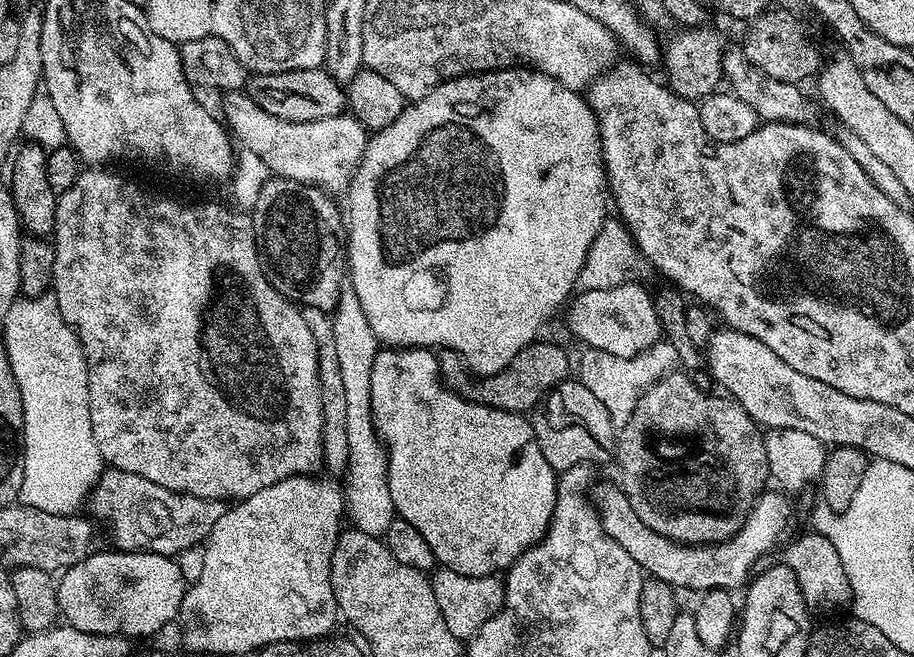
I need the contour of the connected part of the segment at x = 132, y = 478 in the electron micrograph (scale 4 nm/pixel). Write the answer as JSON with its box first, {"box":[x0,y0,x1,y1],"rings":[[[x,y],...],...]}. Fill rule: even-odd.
{"box":[86,466,226,558],"rings":[[[111,466],[101,471],[86,501],[91,519],[108,527],[121,552],[153,552],[173,558],[187,548],[203,545],[226,511],[225,501],[207,500],[185,492],[171,492],[138,474]]]}

